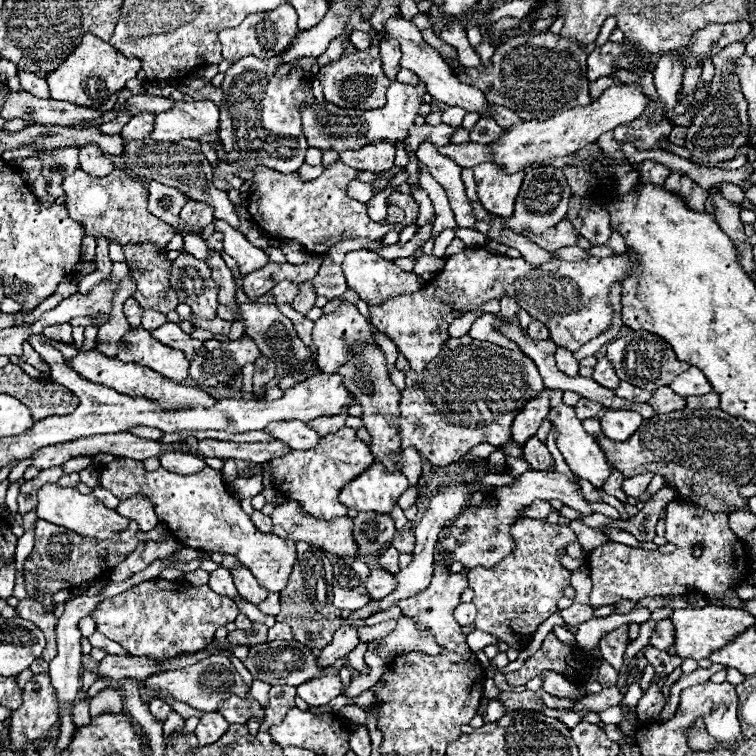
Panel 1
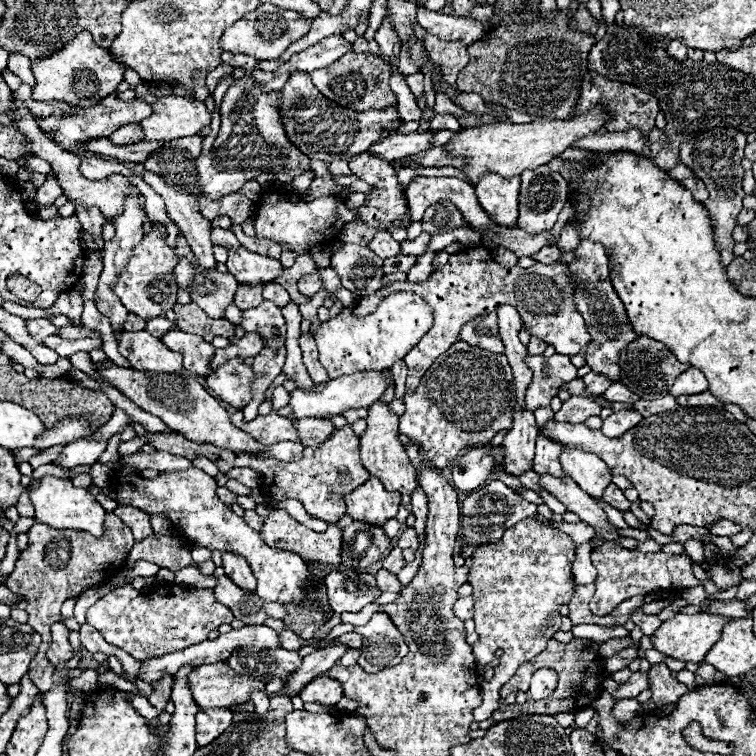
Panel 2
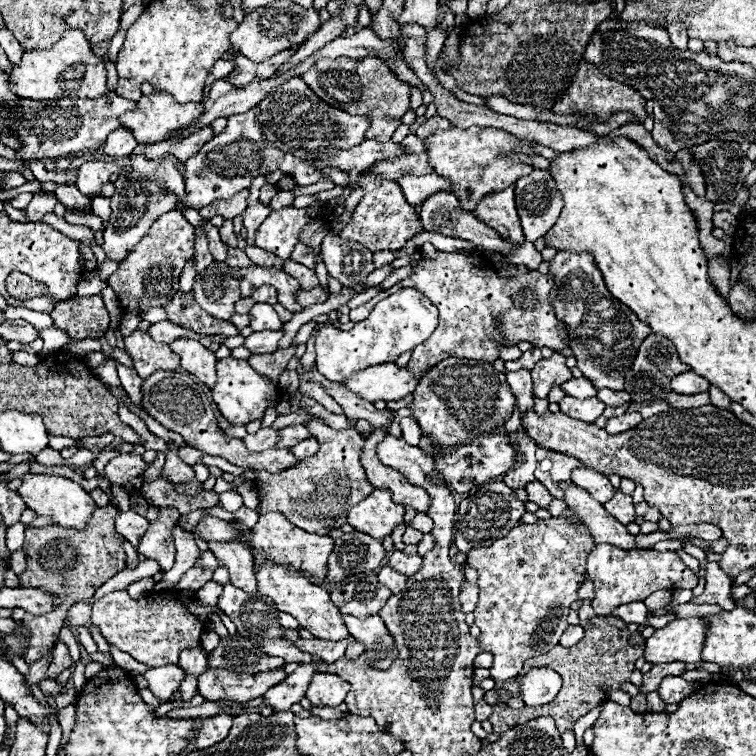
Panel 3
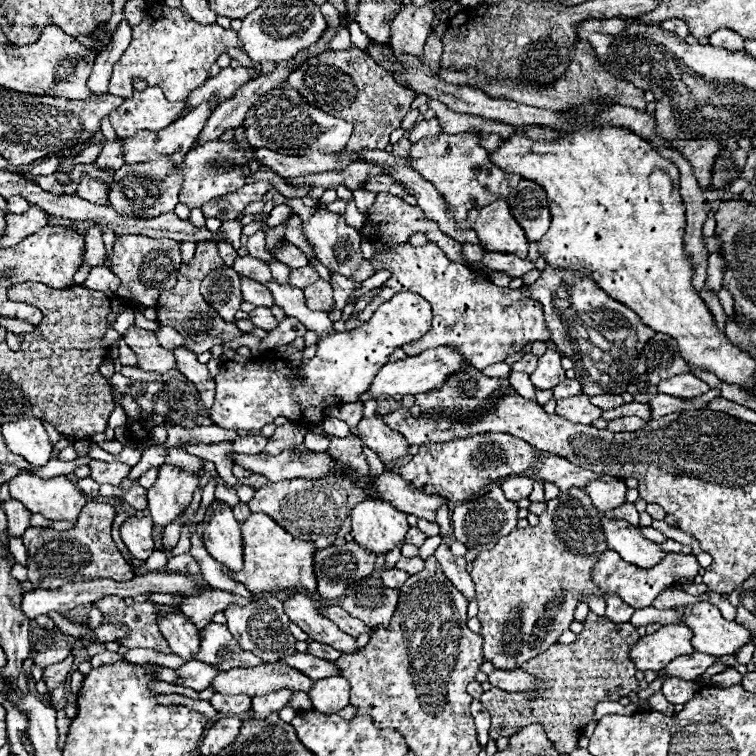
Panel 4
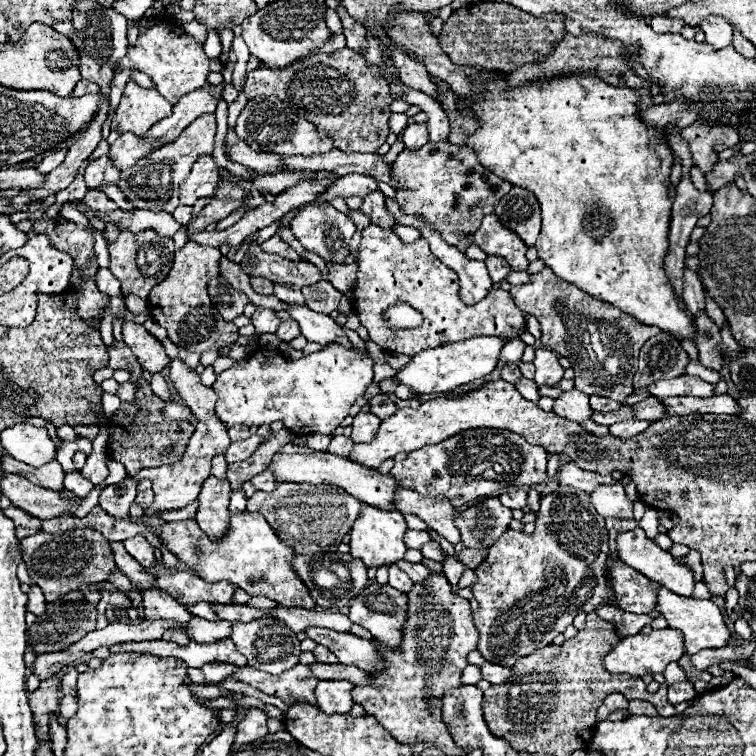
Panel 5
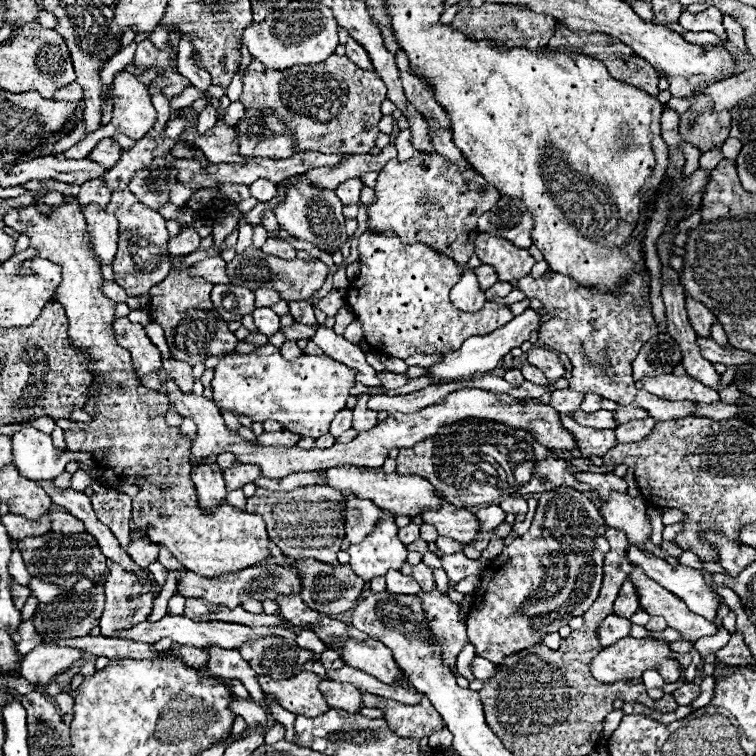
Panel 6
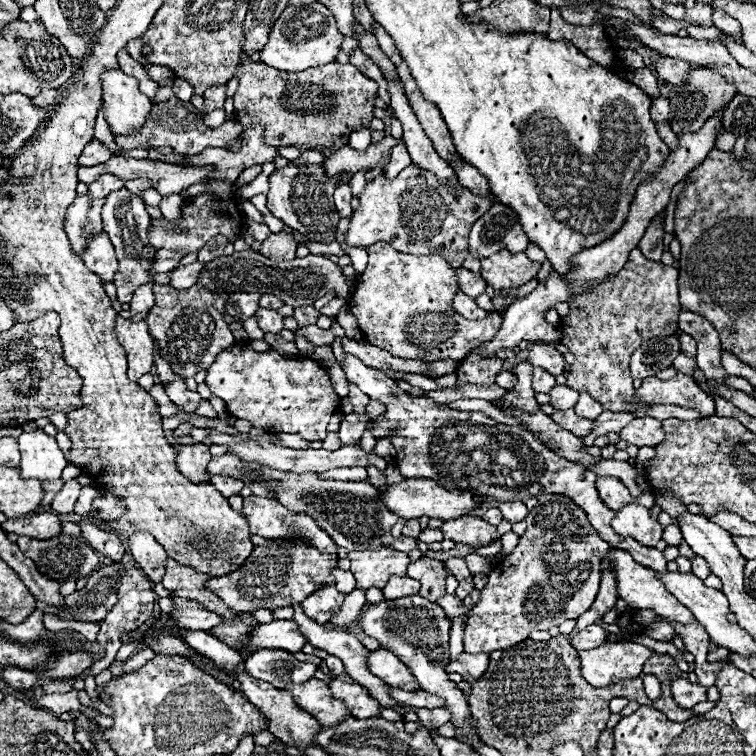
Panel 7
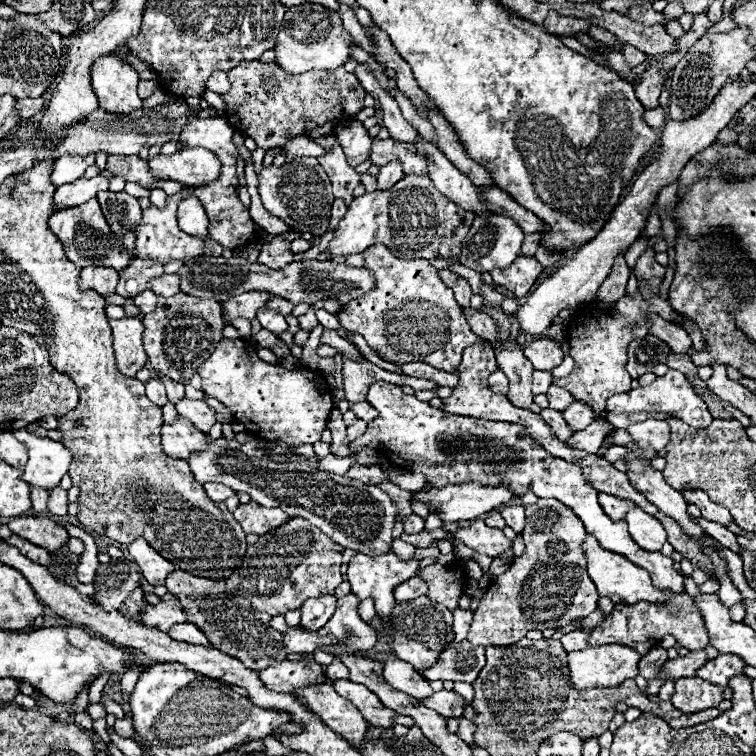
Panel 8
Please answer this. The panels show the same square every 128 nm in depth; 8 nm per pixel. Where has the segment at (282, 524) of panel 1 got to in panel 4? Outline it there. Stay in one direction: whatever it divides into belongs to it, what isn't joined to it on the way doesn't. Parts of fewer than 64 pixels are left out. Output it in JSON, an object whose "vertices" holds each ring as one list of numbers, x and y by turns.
{"vertices":[[258,512,252,514,246,522,240,524,244,534,244,568,242,572,232,574,228,568,224,568,226,574,230,574,236,582,242,582,250,592,286,592,286,590,306,590,308,594,316,592,316,574,314,574,314,554,316,546,310,540,300,540,298,536,292,536,280,524,270,520,270,516]]}

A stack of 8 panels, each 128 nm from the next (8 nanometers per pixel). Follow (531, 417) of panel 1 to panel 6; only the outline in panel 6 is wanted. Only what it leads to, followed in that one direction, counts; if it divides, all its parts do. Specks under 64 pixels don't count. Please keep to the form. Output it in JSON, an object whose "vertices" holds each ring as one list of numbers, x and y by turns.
{"vertices":[[532,348,528,352,528,364,542,370,550,382,556,382,558,378,564,376,564,366,560,364,558,354,554,354,548,348]]}

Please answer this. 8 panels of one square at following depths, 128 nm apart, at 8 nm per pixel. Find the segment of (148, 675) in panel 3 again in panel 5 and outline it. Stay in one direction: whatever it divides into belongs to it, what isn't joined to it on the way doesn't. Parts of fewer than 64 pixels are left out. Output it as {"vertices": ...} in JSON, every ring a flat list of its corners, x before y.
{"vertices":[[210,662,210,664,204,664,200,670,204,672,204,680,208,684,218,684,218,682,226,680,228,676,232,676,236,666,234,664,226,664,226,662]]}

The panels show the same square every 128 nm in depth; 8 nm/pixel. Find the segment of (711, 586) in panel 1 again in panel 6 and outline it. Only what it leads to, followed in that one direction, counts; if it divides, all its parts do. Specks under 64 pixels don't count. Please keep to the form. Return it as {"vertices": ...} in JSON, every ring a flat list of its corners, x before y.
{"vertices":[[626,580,620,588,620,594,614,602,614,612,618,616,634,616,636,612,640,612,640,600,638,600,638,594,636,594,636,588,632,584,632,580]]}

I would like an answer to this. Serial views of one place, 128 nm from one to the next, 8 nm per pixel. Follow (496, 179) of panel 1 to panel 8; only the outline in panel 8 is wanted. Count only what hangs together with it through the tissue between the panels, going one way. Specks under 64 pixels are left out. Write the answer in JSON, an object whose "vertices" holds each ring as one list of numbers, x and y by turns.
{"vertices":[[518,256,508,268,492,268,490,274,492,274,492,280,496,286,504,286,506,290,510,290,518,298,522,298,534,286,534,282,542,274,542,270,544,270,544,266,536,258]]}

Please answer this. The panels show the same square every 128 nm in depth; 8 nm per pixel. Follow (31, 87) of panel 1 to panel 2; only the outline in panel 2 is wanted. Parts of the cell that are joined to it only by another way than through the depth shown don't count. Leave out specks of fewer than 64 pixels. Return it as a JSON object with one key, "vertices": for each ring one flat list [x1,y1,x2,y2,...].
{"vertices":[[10,54,8,58,8,70,12,70,24,84,28,86,34,86,36,84,36,78,32,74,32,68,30,68,30,58,22,56,22,54]]}

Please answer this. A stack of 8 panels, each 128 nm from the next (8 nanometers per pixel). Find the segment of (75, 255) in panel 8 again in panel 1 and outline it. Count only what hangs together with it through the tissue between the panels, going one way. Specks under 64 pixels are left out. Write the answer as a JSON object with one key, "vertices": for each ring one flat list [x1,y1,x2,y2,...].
{"vertices":[[140,112,136,114,124,128,122,128,122,138,124,140,142,140,150,136,150,128,154,128,154,116,152,112]]}

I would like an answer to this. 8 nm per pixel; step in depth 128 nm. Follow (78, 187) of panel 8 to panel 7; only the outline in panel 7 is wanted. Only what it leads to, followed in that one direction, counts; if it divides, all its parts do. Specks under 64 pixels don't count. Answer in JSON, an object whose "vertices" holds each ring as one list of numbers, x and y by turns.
{"vertices":[[102,176,102,178,98,178,96,182,92,182,92,184,88,186,88,192,90,192,90,196,94,196,94,198,104,198,104,196,108,196,110,192,120,190,124,184,126,184,126,180,118,180,118,176]]}

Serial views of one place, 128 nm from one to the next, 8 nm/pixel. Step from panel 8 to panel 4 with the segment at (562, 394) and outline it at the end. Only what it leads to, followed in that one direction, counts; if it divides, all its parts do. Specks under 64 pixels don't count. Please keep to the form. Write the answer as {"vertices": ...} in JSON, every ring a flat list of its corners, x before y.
{"vertices":[[586,394,556,402,556,414,574,424,592,424,602,416,602,412,602,408,594,408,594,404,590,404,590,396]]}

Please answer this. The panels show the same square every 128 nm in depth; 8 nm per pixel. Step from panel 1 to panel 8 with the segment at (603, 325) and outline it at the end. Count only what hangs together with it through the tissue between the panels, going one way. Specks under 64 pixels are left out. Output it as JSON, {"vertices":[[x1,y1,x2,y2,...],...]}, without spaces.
{"vertices":[[384,244,370,246,362,256,364,268,370,268,376,278,376,286,358,300,344,304,338,312,342,328,362,334,382,360,394,364,426,360,434,368,456,372,464,348,482,342,482,338,470,330,462,306,454,300,452,288,442,284,438,270,428,260,396,258]]}

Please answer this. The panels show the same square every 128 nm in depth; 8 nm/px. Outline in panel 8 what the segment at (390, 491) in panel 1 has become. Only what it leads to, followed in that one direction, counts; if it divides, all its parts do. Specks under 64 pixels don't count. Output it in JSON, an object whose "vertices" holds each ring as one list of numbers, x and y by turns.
{"vertices":[[388,552,388,554,382,554,382,556,376,556,376,558,370,558,366,554,354,554,350,558,350,564,348,564,348,582,352,584,352,592,364,600,364,598,374,598,374,604,376,604,376,612,378,616,386,622,394,604,398,604,394,600,394,588,412,578,414,572,418,570,419,561,412,558,410,560,400,560,394,552]]}

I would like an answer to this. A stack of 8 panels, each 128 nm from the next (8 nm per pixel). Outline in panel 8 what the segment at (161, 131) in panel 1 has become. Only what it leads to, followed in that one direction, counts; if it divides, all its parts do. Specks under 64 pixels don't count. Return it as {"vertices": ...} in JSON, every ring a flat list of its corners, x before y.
{"vertices":[[116,54,102,56,92,66,92,86,100,108,106,112,134,112,142,108,142,98,136,92,140,82,136,70,122,62]]}

